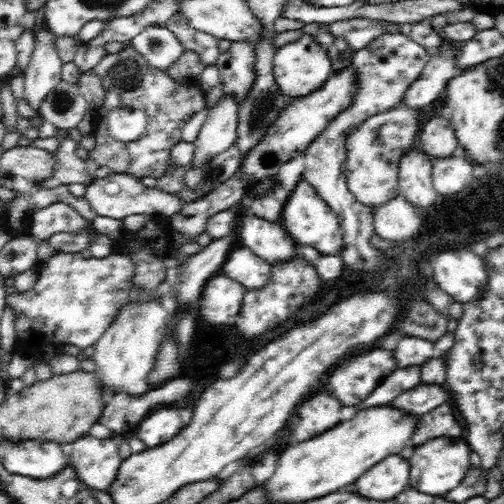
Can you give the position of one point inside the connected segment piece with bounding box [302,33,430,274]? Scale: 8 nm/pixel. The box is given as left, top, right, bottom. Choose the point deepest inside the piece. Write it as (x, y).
(384, 70)

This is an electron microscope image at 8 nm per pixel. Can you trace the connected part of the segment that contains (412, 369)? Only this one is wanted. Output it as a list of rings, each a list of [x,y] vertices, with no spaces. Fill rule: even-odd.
[[[422,365],[398,368],[384,382],[381,381],[380,386],[364,402],[361,401],[356,408],[391,404],[402,392],[412,390],[420,383],[422,383]]]

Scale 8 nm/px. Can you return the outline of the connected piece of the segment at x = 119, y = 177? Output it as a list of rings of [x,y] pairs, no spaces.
[[[111,173],[105,178],[94,178],[92,184],[86,187],[84,198],[89,205],[88,215],[108,216],[114,220],[136,214],[153,215],[162,217],[164,220],[184,210],[187,204],[176,193],[168,193],[157,187],[148,187],[142,183],[142,177],[124,173]]]

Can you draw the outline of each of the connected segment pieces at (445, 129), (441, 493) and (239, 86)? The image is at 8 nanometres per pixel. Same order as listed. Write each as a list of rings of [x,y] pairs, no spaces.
[[[433,117],[421,126],[418,150],[432,160],[452,157],[459,143],[452,124],[442,117]]]
[[[438,437],[427,440],[415,447],[416,452],[410,457],[408,489],[432,496],[445,497],[456,488],[472,469],[470,464],[471,448],[465,439]]]
[[[233,43],[228,52],[220,54],[216,67],[220,72],[223,98],[233,98],[233,101],[240,107],[248,98],[257,80],[255,48],[248,43]]]

